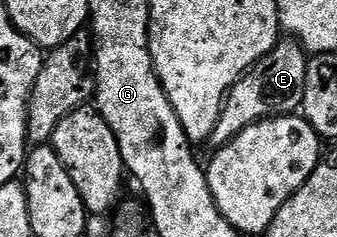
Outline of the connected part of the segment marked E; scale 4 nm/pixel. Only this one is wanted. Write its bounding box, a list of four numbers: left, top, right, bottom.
[207,41,309,147]

